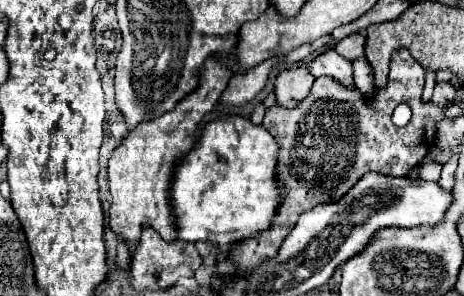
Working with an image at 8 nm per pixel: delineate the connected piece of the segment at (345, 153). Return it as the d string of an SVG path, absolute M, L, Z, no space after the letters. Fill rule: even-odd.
M401 48L391 58L387 88L377 90L371 102L367 102L359 90L345 88L323 76L315 80L309 96L297 108L289 110L275 104L265 114L263 126L281 146L277 178L285 188L285 202L281 204L275 222L267 232L247 238L239 246L231 248L233 266L255 268L265 260L271 260L303 212L315 208L317 204L343 198L363 174L375 170L395 178L407 176L407 172L427 156L435 140L437 124L443 118L443 110L439 106L421 102L423 82L425 70L411 58L411 54L407 54L407 50ZM403 102L411 106L413 116L407 126L397 128L391 116Z

